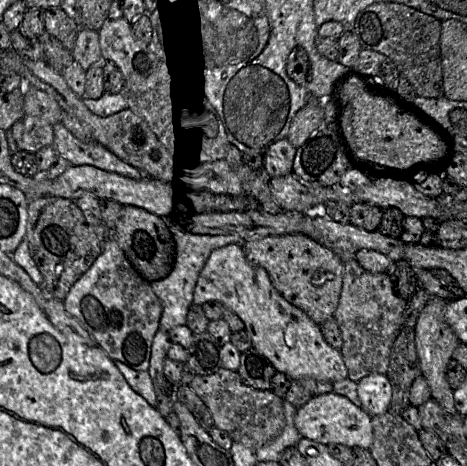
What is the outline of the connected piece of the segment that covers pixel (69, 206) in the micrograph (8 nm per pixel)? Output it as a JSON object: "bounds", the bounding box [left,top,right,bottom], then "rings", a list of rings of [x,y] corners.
{"bounds":[26,196,113,301],"rings":[[[45,196],[29,201],[26,239],[30,254],[44,277],[42,288],[49,297],[64,301],[73,285],[90,269],[112,237],[113,230],[94,215],[86,215],[76,200]]]}

